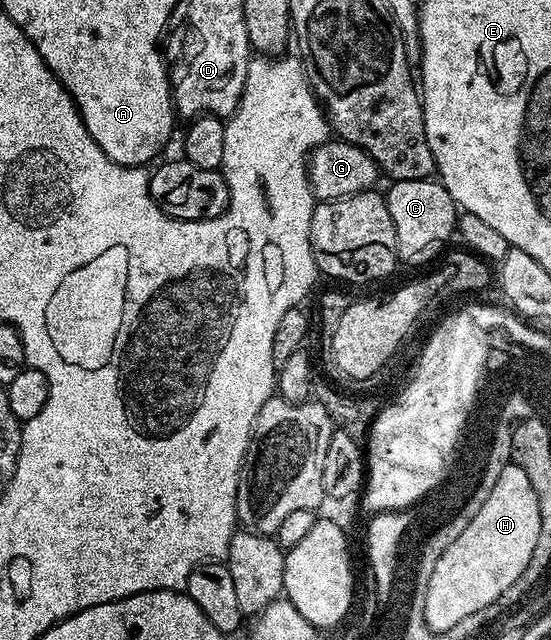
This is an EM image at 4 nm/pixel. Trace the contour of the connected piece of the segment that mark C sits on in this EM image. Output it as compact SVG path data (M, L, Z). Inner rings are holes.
M397 179L386 191L390 221L394 221L396 258L401 264L427 253L431 247L444 243L458 227L458 208L443 183L431 179Z

